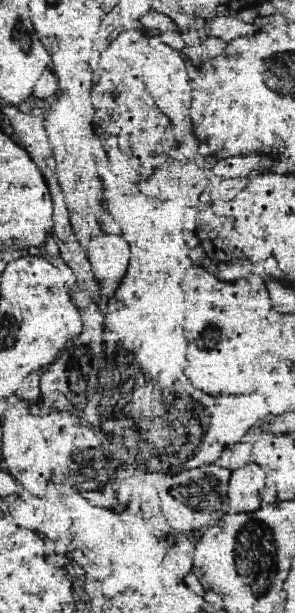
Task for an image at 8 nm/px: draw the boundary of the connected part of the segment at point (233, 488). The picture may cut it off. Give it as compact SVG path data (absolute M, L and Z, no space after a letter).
M247 464L231 472L227 506L233 512L253 512L263 502L265 472L257 464Z

